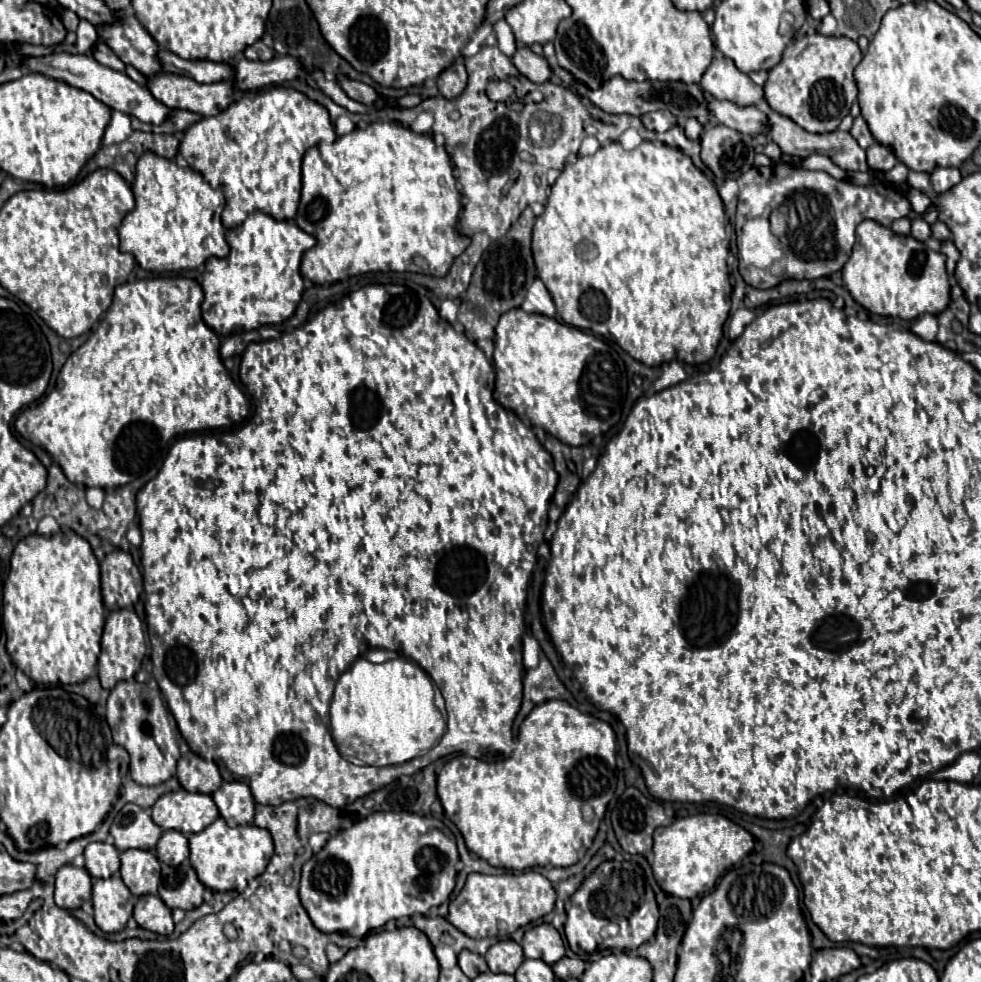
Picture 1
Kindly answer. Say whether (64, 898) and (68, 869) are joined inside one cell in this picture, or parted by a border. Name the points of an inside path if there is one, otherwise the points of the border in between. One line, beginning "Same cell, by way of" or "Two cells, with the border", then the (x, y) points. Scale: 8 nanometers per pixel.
Same cell, by way of (68, 888)

